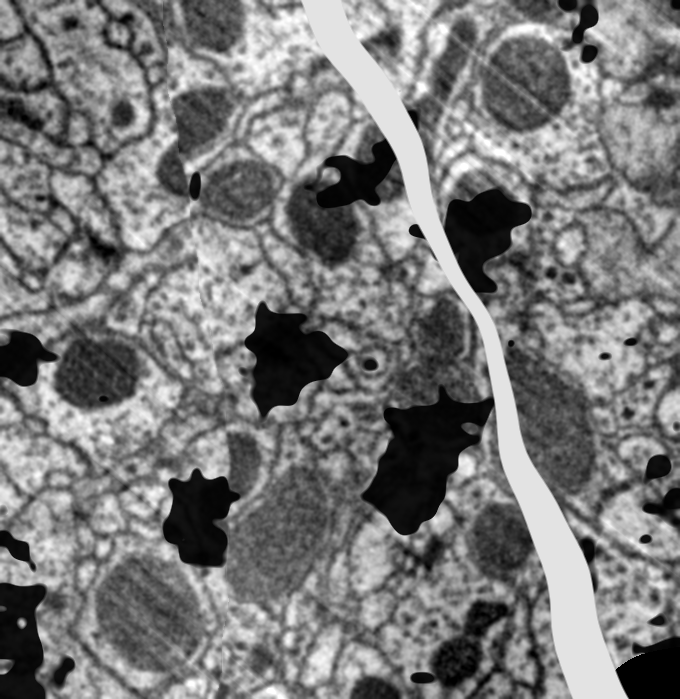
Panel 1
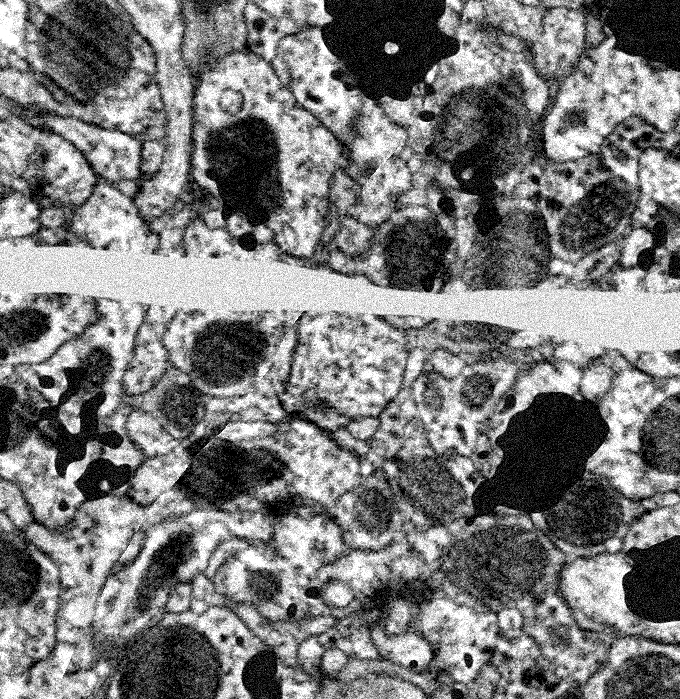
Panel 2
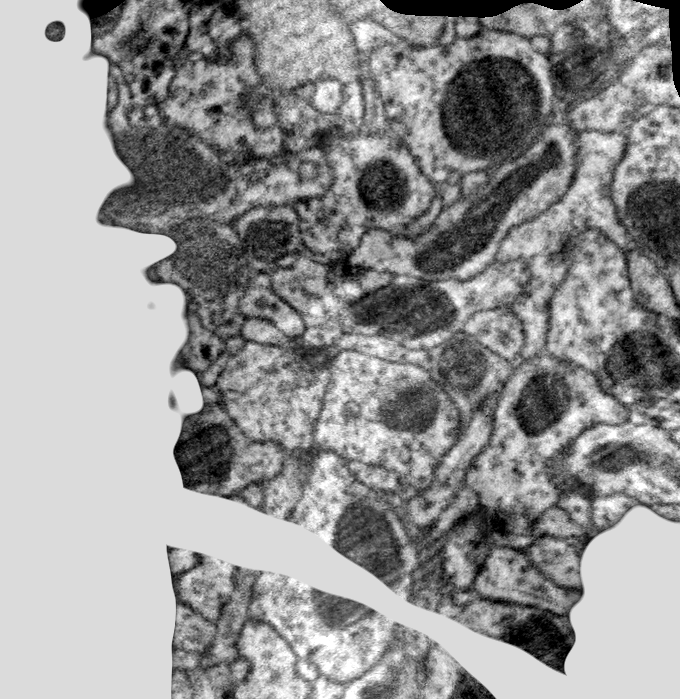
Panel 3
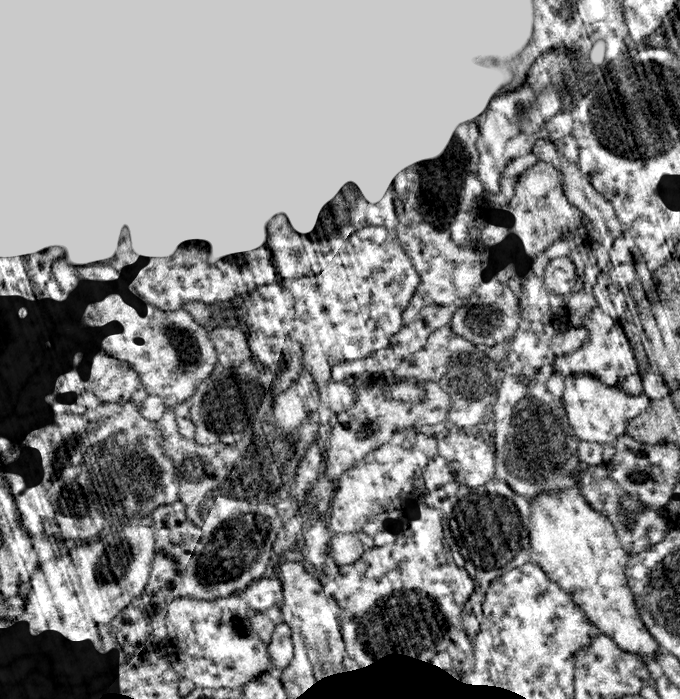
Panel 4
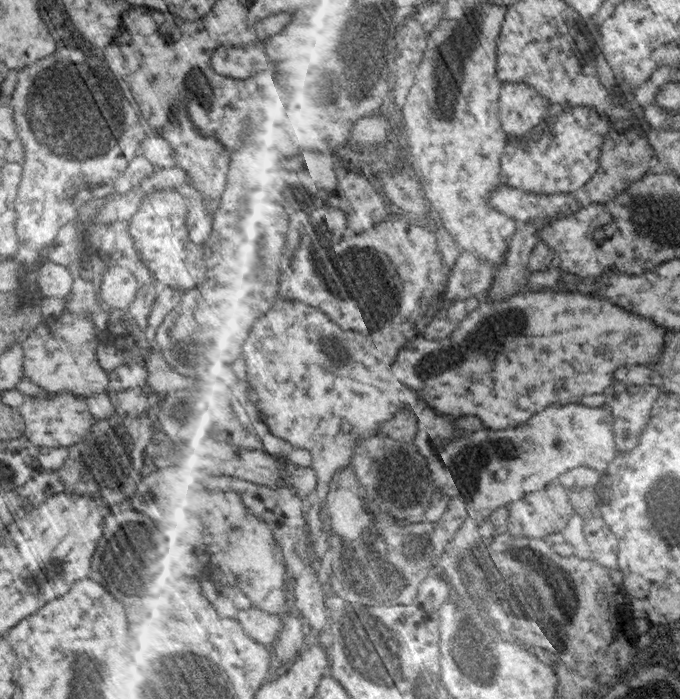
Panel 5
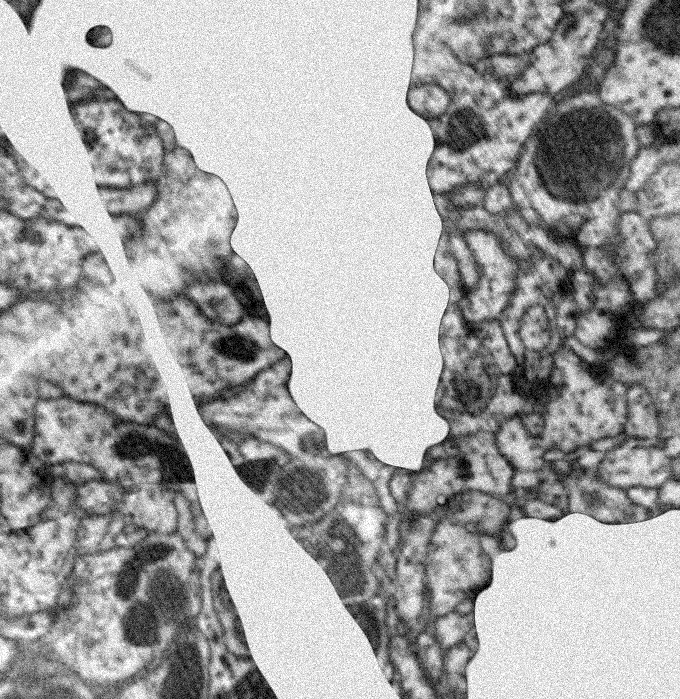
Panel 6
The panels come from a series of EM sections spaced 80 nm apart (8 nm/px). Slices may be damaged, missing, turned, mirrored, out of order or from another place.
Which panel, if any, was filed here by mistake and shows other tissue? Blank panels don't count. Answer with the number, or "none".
none

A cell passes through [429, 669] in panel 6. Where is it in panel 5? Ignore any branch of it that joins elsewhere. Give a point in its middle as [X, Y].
[291, 637]

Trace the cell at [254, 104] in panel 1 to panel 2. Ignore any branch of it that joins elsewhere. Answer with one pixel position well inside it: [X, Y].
[106, 526]

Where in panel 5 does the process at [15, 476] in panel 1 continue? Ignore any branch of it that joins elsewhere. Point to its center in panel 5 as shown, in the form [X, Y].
[476, 474]

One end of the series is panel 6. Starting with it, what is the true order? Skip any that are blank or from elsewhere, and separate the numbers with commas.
6, 5, 4, 2, 3, 1

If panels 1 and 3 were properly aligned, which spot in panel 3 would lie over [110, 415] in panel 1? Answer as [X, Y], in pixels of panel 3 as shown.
[299, 591]

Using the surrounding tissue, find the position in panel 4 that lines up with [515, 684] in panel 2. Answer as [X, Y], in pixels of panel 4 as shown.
[657, 457]

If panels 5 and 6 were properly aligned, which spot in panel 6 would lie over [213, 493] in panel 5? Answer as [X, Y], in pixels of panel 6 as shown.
[486, 504]

